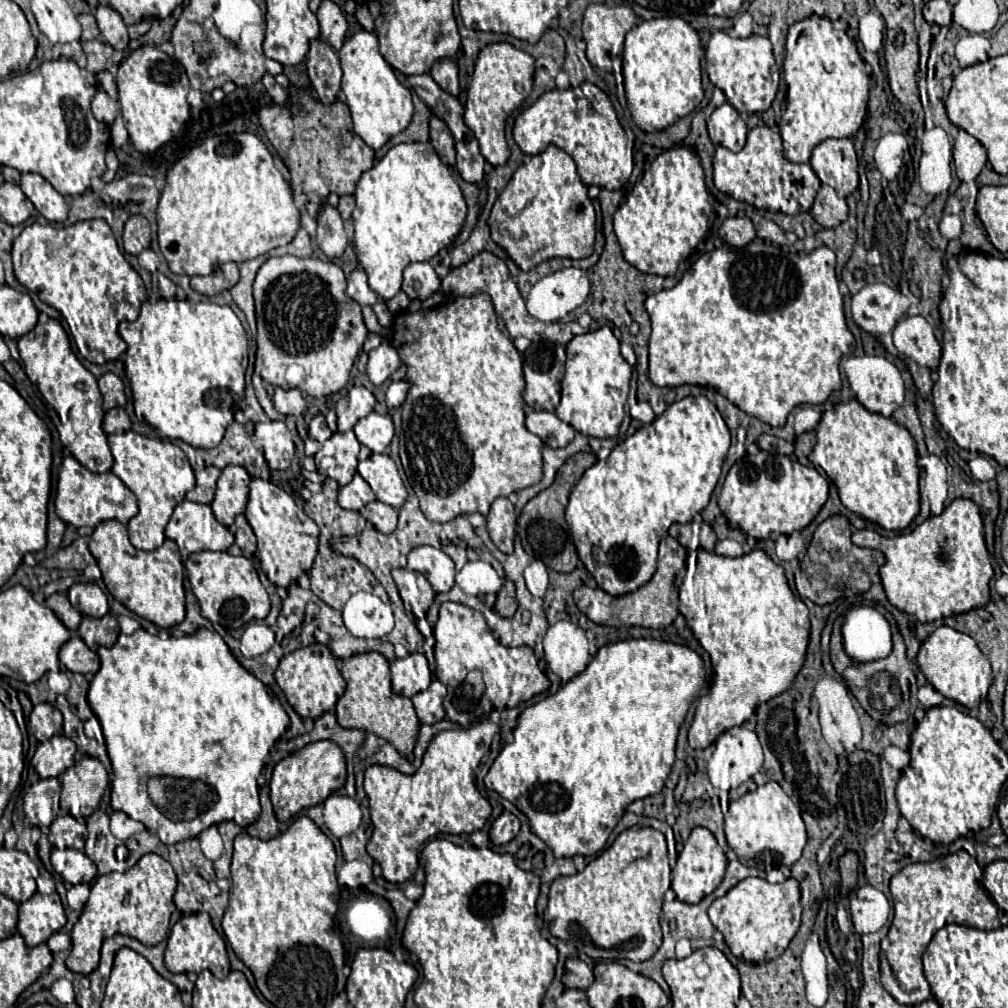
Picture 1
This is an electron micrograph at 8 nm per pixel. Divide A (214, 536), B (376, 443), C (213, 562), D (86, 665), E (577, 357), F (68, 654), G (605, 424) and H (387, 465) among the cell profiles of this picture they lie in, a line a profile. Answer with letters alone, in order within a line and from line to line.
A
B
C
D F
E G
H

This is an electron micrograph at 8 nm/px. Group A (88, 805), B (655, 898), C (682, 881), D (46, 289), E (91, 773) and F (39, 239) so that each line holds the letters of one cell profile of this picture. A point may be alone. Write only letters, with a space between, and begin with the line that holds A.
A E
B
C
D F

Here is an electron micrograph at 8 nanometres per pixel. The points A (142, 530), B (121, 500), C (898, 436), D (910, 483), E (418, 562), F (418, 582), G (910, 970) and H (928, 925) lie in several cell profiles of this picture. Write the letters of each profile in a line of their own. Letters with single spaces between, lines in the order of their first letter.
A
B
C D
E
F
G H

